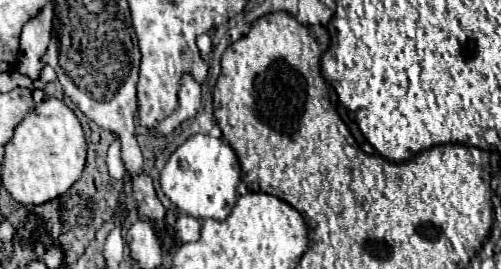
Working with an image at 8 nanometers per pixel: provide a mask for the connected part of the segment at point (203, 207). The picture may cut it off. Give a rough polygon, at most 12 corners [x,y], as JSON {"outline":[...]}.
{"outline":[[187,138],[161,190],[193,218],[225,220],[241,166],[223,138]]}

